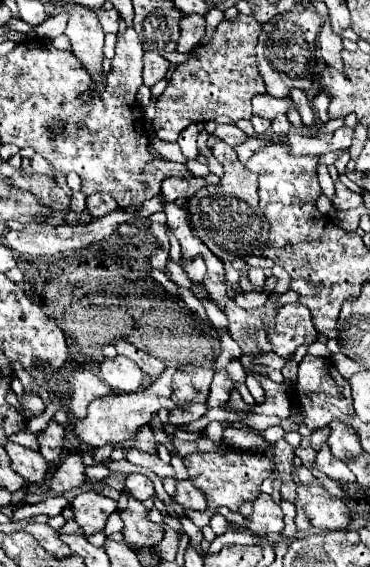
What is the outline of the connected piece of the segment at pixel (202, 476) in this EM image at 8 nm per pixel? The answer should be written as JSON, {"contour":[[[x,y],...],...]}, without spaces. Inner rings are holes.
{"contour":[[[284,439],[274,444],[274,461],[268,457],[254,457],[246,453],[234,453],[232,449],[222,451],[222,453],[192,453],[184,457],[184,465],[190,473],[190,479],[198,489],[202,489],[208,497],[208,507],[216,509],[220,505],[230,507],[232,511],[238,509],[240,501],[254,501],[260,495],[260,485],[264,479],[272,475],[272,469],[280,469],[278,463],[280,459],[295,458],[295,448]]]}

